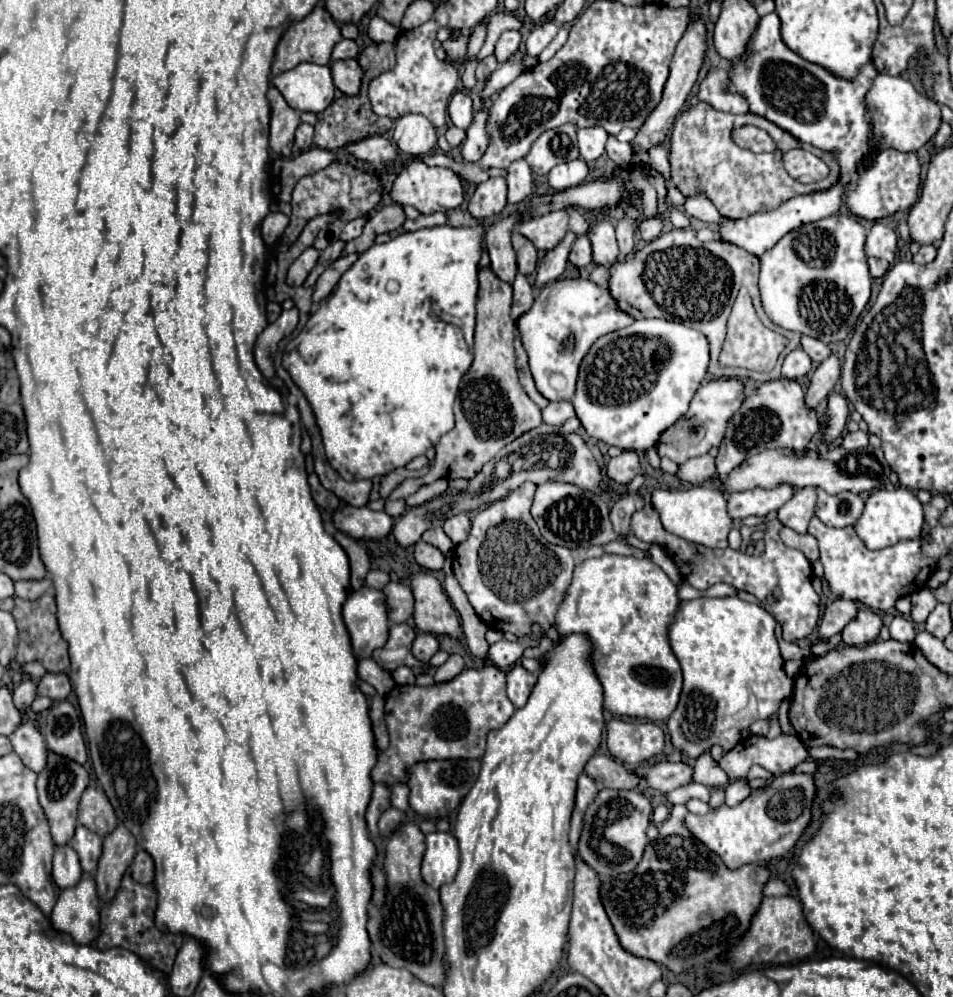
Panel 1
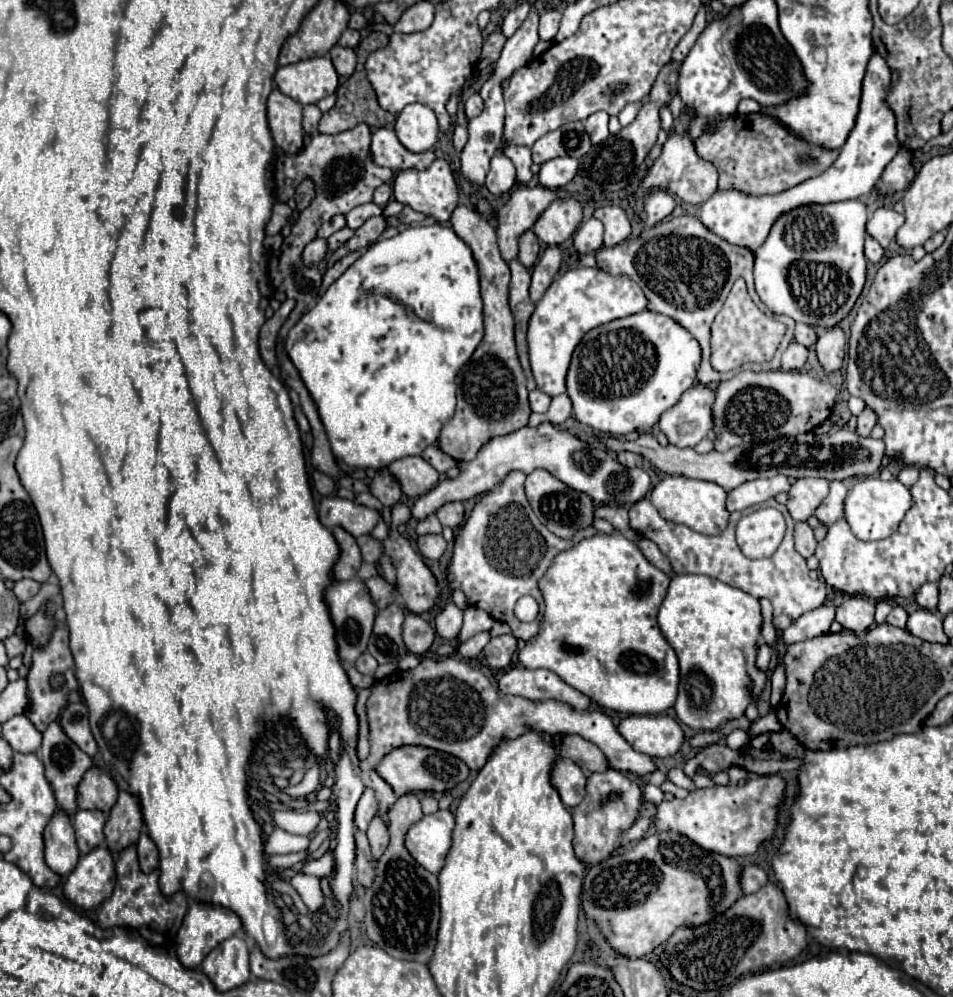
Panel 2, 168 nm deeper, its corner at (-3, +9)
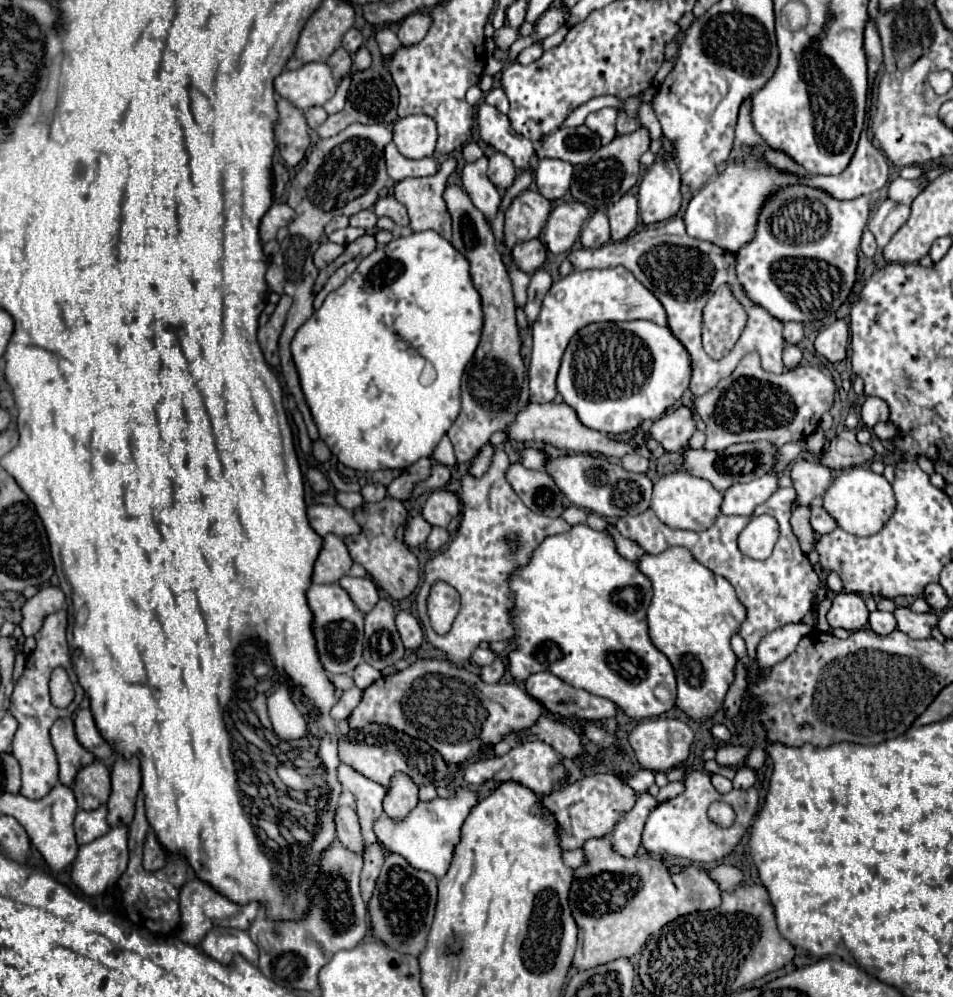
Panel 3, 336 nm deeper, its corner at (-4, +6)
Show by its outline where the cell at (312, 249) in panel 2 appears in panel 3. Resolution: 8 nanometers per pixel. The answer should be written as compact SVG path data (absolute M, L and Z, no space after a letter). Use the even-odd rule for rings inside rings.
M325 242L319 246L319 250L315 252L313 256L313 262L317 268L325 268L329 262L333 262L339 254L343 252L343 246L339 244L333 244L333 242Z

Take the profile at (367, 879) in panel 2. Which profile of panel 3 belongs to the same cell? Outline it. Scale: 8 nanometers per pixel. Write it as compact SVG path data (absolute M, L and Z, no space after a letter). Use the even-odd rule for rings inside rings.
M339 806L337 814L335 814L335 824L337 824L339 842L353 854L361 854L363 834L359 830L359 820L357 820L355 810L349 806Z

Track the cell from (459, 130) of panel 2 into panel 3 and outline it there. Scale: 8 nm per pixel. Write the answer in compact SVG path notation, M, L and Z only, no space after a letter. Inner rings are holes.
M467 142L465 146L463 146L463 158L465 158L465 162L475 162L477 158L481 158L483 156L483 150L479 148L479 144L477 142Z

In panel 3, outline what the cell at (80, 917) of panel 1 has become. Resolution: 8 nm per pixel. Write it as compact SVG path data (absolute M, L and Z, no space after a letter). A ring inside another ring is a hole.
M119 824L115 828L111 828L103 838L97 838L91 844L85 844L79 848L79 854L73 862L73 870L71 870L71 880L73 884L87 896L99 896L103 892L107 892L123 874L123 870L127 868L127 826Z

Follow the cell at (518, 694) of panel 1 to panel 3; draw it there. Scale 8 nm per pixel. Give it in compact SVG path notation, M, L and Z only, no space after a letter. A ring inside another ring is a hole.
M537 672L525 680L529 696L547 706L549 712L559 716L577 716L581 720L599 722L615 716L617 706L607 700L593 696L585 690L575 690L551 672Z

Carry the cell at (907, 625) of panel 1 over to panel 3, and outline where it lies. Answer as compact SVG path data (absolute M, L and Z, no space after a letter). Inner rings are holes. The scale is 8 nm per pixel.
M875 610L869 614L869 626L877 634L891 634L897 628L897 622L895 622L895 616L891 612Z

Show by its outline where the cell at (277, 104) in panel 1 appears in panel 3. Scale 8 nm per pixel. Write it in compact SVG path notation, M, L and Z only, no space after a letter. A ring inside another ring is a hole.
M285 98L277 100L279 120L275 124L275 140L279 154L289 166L297 166L309 148L309 134L303 110L295 108Z

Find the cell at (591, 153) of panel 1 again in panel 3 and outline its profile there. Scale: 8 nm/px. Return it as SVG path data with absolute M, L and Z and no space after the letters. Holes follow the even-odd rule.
M603 108L599 112L589 114L585 118L585 126L589 130L595 130L603 138L603 144L607 144L617 136L615 134L615 120L617 120L617 110L615 108Z

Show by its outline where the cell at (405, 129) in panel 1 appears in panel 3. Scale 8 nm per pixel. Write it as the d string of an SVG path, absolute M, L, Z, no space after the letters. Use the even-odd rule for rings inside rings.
M427 114L399 118L393 126L393 142L405 158L427 158L435 150L437 126Z

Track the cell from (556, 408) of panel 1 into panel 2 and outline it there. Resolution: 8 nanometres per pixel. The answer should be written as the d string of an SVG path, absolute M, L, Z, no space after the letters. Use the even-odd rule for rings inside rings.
M536 388L529 392L529 404L532 412L545 413L548 411L548 405L550 405L550 397L540 393Z

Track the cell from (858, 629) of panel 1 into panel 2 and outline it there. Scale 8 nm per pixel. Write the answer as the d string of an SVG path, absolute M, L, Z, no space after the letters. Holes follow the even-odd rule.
M854 595L836 607L834 619L852 633L864 633L874 623L874 601Z

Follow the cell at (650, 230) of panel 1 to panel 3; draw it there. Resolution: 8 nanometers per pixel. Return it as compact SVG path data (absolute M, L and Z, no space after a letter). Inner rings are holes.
M673 158L651 164L639 186L639 214L645 224L657 224L677 214L681 206L679 170Z

